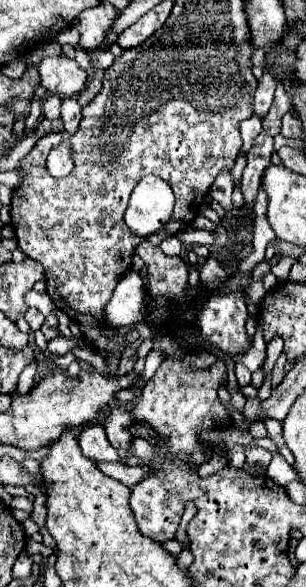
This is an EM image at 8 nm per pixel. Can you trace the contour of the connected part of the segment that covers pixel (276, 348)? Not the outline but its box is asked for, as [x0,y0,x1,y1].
[264,337,282,375]

